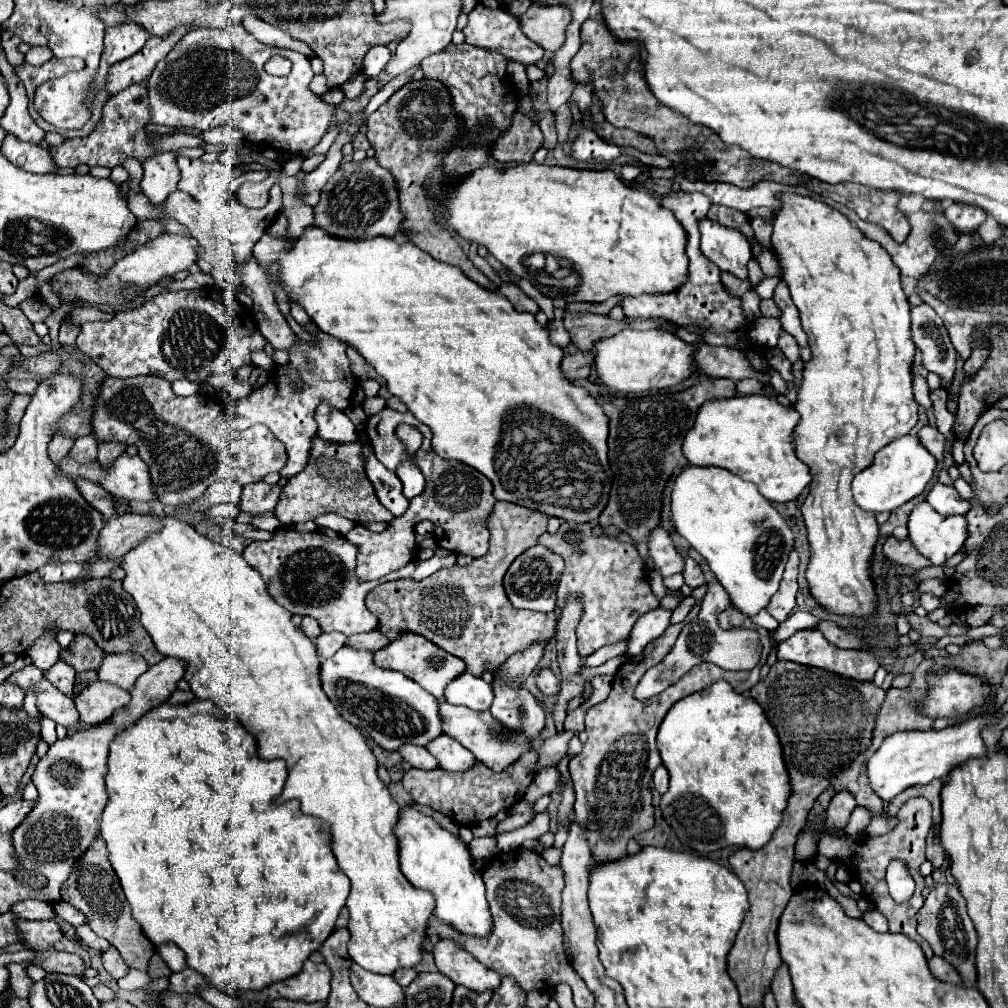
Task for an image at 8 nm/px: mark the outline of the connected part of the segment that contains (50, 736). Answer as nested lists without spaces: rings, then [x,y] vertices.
[[[43,718],[43,724],[41,724],[41,738],[51,746],[55,744],[57,740],[57,734],[55,734],[55,722],[49,720],[49,718]]]

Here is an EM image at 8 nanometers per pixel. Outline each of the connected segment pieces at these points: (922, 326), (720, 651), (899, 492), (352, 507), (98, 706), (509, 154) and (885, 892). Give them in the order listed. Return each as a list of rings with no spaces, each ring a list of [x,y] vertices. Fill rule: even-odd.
[[[919,304],[911,308],[911,338],[923,354],[925,370],[937,374],[941,378],[941,388],[951,396],[957,352],[947,336],[943,320],[931,306]]]
[[[711,580],[707,584],[707,594],[701,602],[701,612],[697,616],[697,620],[691,620],[689,624],[683,626],[683,632],[679,634],[673,650],[653,668],[649,668],[645,672],[645,676],[641,678],[639,686],[637,686],[637,698],[647,700],[653,698],[657,694],[661,694],[665,688],[669,688],[671,684],[675,684],[675,680],[679,680],[685,672],[689,672],[693,666],[701,664],[701,662],[711,662],[719,668],[727,668],[727,670],[749,670],[755,668],[755,664],[761,658],[761,642],[759,642],[759,634],[755,630],[723,630],[717,624],[717,616],[731,604],[727,592],[723,590],[723,586],[717,580]]]
[[[911,434],[901,436],[891,444],[887,444],[885,448],[881,448],[875,454],[873,464],[853,478],[853,498],[863,510],[893,512],[905,502],[917,498],[927,488],[935,468],[937,468],[937,458],[919,442],[917,436]]]
[[[315,438],[307,468],[283,486],[275,508],[275,516],[285,526],[307,522],[329,512],[345,516],[351,522],[385,522],[385,518],[393,518],[373,492],[373,486],[365,474],[363,446],[359,446],[359,442],[325,444],[321,438]]]
[[[89,682],[89,686],[75,698],[75,706],[81,714],[81,720],[87,726],[105,724],[119,708],[129,704],[129,692],[107,682]]]
[[[515,112],[511,128],[495,142],[491,150],[495,160],[517,164],[517,162],[531,162],[533,154],[541,148],[543,134],[533,118],[527,114]]]
[[[911,798],[907,800],[907,804],[903,804],[903,808],[899,810],[897,814],[897,826],[885,834],[885,836],[877,836],[869,842],[865,840],[859,840],[859,838],[833,838],[833,836],[823,836],[823,840],[819,840],[819,854],[831,858],[831,860],[837,860],[851,868],[853,864],[853,870],[857,872],[857,878],[863,886],[863,896],[889,920],[889,932],[901,932],[905,934],[907,938],[919,942],[919,946],[923,948],[923,954],[927,960],[931,960],[933,956],[933,950],[931,946],[927,944],[927,940],[923,940],[915,926],[917,926],[917,920],[915,920],[915,914],[919,912],[919,908],[923,906],[923,876],[919,874],[919,864],[925,860],[925,838],[927,838],[927,832],[931,828],[931,804],[925,800],[925,798]],[[891,860],[903,860],[907,862],[907,868],[909,868],[909,874],[911,878],[915,880],[915,892],[913,896],[903,902],[903,904],[897,904],[891,896],[889,896],[889,888],[887,888],[887,882],[885,882],[885,868]]]

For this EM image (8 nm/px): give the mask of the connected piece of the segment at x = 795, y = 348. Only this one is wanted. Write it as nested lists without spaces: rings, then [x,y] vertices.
[[[781,330],[781,334],[779,334],[779,350],[787,356],[787,360],[791,360],[791,362],[795,362],[797,358],[799,358],[799,344],[797,344],[797,340],[791,336],[791,334],[787,334],[785,330]]]

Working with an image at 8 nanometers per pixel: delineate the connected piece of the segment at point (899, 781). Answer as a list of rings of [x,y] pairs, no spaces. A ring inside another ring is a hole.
[[[987,718],[967,720],[955,728],[931,730],[931,732],[897,732],[883,740],[881,748],[867,762],[867,778],[873,792],[883,800],[891,802],[899,792],[909,786],[929,784],[935,778],[945,778],[957,764],[985,756],[987,748],[981,738],[981,728],[987,726]]]

